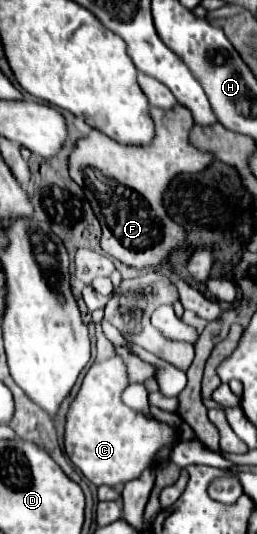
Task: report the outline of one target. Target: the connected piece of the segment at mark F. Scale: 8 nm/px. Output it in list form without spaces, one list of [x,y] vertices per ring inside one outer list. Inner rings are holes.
[[[174,105],[172,109],[150,107],[150,115],[156,129],[150,145],[120,145],[92,129],[76,141],[68,157],[70,177],[84,189],[102,225],[102,249],[124,265],[138,269],[158,267],[168,261],[172,249],[184,247],[186,231],[168,217],[162,195],[178,173],[198,173],[214,159],[210,153],[200,153],[190,145],[188,133],[194,119],[184,105]]]

